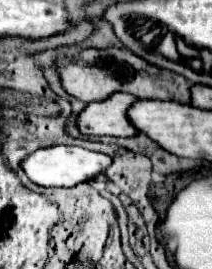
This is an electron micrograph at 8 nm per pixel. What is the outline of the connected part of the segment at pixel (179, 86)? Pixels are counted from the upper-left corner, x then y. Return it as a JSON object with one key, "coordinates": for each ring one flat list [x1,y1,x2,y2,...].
{"coordinates":[[85,49,83,61,61,61,59,73,63,87,69,95,91,103,91,101,103,101,103,97,111,97,111,93,131,93,139,99,167,99,177,103,191,103,191,83,183,79,181,75,173,71,159,69,147,61,143,61,139,55,127,51,127,49]]}

